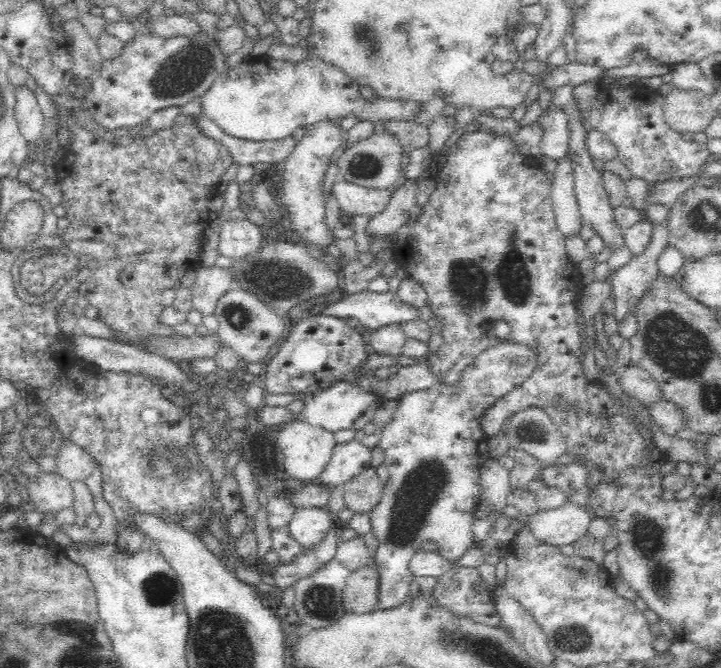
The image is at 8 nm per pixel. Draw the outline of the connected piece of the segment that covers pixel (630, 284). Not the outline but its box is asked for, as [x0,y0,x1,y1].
[611,217,669,322]

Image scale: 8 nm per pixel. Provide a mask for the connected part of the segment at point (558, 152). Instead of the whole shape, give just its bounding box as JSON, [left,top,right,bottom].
[538,106,568,161]

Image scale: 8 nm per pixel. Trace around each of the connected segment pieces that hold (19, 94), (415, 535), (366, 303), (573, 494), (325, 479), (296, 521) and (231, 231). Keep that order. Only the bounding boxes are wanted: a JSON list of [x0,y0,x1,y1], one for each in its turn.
[[13,85,46,145],[369,342,538,610],[318,290,420,331],[539,463,591,507],[318,438,371,489],[286,507,335,549],[217,217,262,260]]

